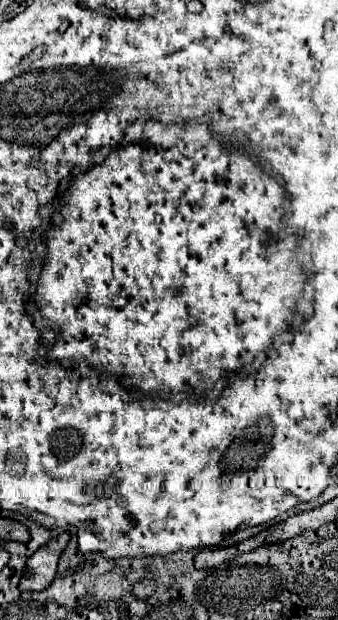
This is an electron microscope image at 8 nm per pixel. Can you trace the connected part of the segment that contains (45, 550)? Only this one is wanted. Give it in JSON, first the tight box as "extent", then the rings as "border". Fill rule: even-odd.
{"extent":[18,534,70,592],"border":[[[60,534],[58,538],[50,540],[48,544],[40,546],[26,562],[26,568],[24,568],[24,574],[22,574],[22,580],[18,584],[20,590],[24,592],[42,592],[46,590],[54,576],[56,576],[56,564],[58,564],[58,558],[62,554],[62,550],[66,548],[70,540],[70,534]]]}

